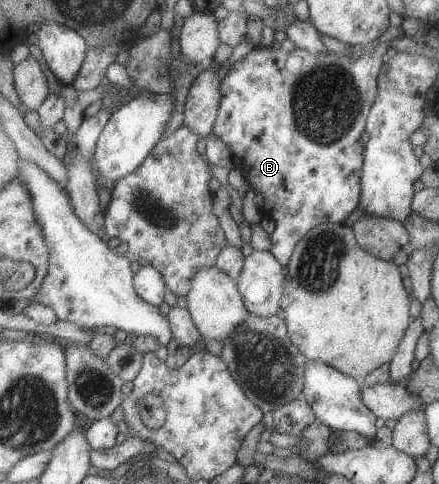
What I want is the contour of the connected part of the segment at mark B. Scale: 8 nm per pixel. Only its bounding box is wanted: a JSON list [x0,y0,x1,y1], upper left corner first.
[212,41,388,268]

